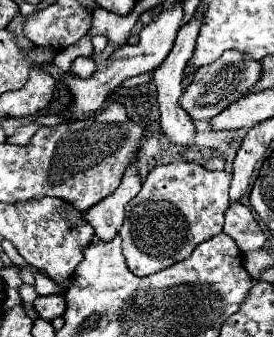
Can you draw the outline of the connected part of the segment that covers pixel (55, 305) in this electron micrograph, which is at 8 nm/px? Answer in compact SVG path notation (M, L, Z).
M51 294L51 296L41 296L37 302L35 302L35 310L41 318L45 320L53 320L53 318L59 318L65 314L67 310L67 302L63 296L59 294Z

